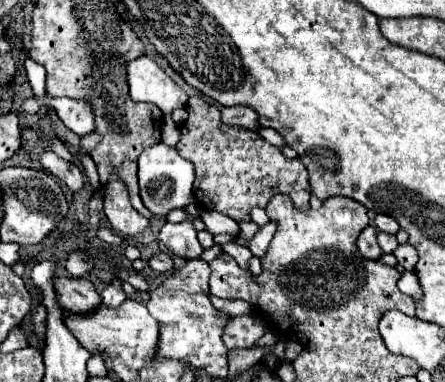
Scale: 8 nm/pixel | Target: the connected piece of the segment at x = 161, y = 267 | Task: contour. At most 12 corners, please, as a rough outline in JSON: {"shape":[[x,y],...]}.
{"shape":[[158,250],[150,256],[148,268],[158,272],[172,270],[172,258]]}

